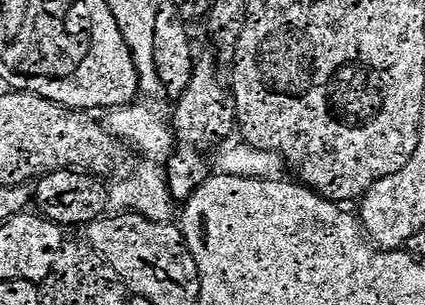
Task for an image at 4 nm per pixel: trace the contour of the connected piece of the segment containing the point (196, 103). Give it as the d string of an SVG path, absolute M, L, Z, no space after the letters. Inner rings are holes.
M198 59L194 63L192 78L190 78L186 92L176 101L173 118L171 117L174 139L180 147L169 156L165 175L174 199L187 200L208 178L209 171L207 171L203 158L193 147L210 138L213 129L217 126L215 118L220 116L225 98L227 100L227 94L226 91L225 94L223 92L223 86L217 78L214 64L209 60Z

